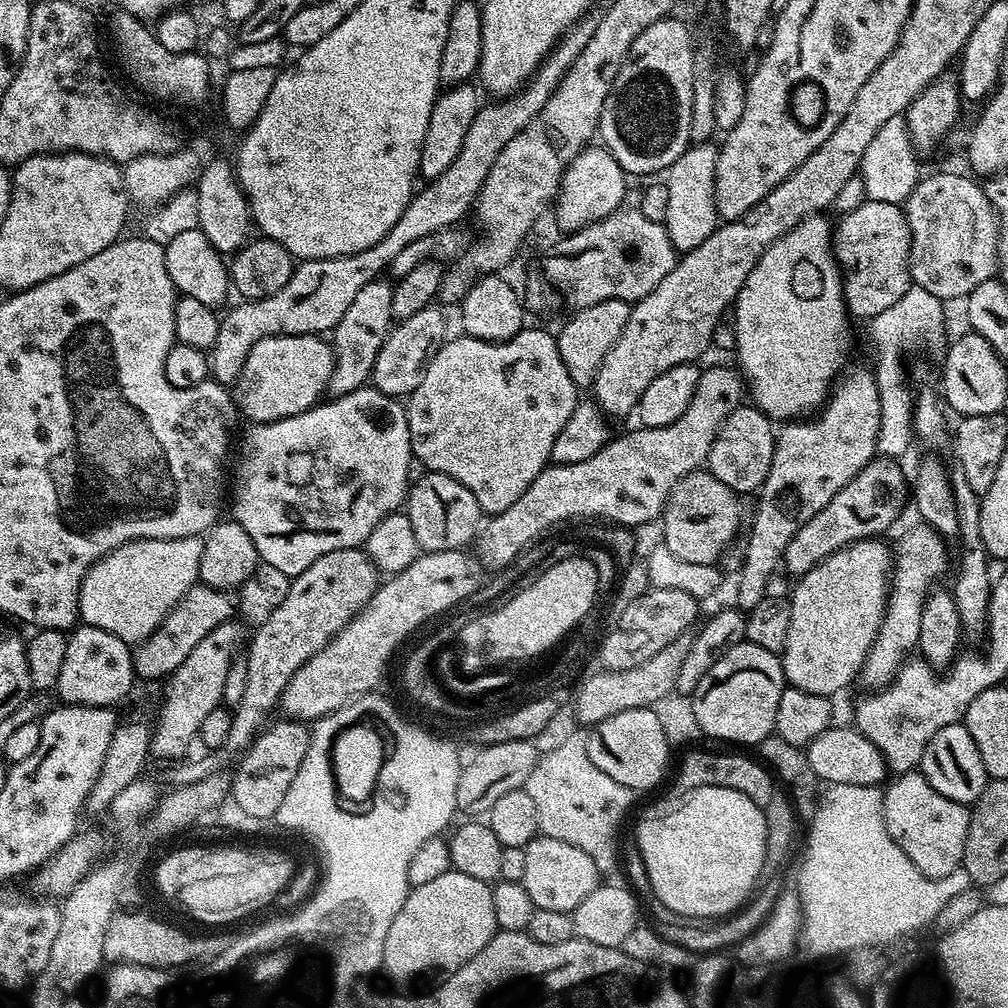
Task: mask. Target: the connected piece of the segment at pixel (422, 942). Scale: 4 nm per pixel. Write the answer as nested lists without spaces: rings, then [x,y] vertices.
[[[447,871],[417,888],[415,885],[394,922],[390,922],[390,934],[386,934],[384,943],[382,972],[400,984],[408,984],[427,972],[457,972],[474,958],[474,954],[483,950],[498,931],[492,884],[470,878],[470,874]]]

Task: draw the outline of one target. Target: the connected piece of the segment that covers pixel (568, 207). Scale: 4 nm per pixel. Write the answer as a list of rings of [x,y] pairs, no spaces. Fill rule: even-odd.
[[[589,146],[580,151],[564,171],[564,177],[560,179],[560,191],[554,201],[556,224],[561,228],[561,233],[578,232],[587,224],[595,224],[596,221],[606,218],[625,203],[624,180],[626,181],[626,173],[608,153],[607,148]]]

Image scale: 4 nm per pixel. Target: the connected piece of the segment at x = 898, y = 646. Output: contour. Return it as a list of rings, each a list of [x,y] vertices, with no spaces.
[[[927,526],[912,528],[897,544],[890,573],[888,607],[880,623],[878,634],[866,654],[859,679],[869,684],[869,689],[883,690],[892,683],[896,671],[913,655],[919,642],[922,610],[930,593],[937,587],[936,579],[948,568],[948,548],[945,537]]]

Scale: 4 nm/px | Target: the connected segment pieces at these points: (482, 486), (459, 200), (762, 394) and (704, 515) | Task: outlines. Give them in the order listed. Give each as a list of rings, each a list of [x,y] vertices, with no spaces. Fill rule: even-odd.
[[[526,326],[514,338],[494,342],[493,340],[479,340],[473,336],[457,335],[457,340],[445,339],[444,345],[434,354],[434,358],[426,366],[422,374],[422,382],[412,391],[412,395],[407,397],[406,411],[408,414],[408,425],[410,426],[410,442],[412,443],[412,454],[417,461],[420,460],[429,472],[441,472],[466,486],[474,498],[478,498],[478,506],[481,513],[495,514],[502,510],[510,510],[522,494],[526,494],[526,486],[538,478],[538,474],[543,468],[547,468],[554,450],[554,438],[558,438],[558,433],[562,426],[570,419],[570,414],[574,414],[574,406],[578,403],[578,389],[576,383],[570,378],[566,366],[562,362],[562,354],[558,354],[556,336],[553,333],[543,332],[540,328]]]
[[[596,14],[581,17],[560,37],[519,92],[492,102],[496,104],[481,103],[478,114],[474,114],[474,122],[470,122],[470,130],[466,130],[466,139],[462,142],[462,150],[458,150],[458,158],[450,162],[450,166],[437,180],[425,183],[425,188],[421,187],[413,195],[402,218],[398,218],[398,222],[394,222],[394,226],[390,226],[390,230],[381,240],[374,242],[374,246],[349,256],[299,261],[293,267],[290,282],[286,282],[278,294],[270,294],[261,300],[244,300],[237,308],[223,313],[220,316],[218,338],[214,338],[208,356],[211,379],[217,384],[235,385],[236,379],[242,374],[242,366],[246,366],[250,350],[254,350],[254,346],[258,346],[258,342],[267,336],[318,336],[331,333],[342,314],[346,314],[350,302],[354,302],[356,295],[362,291],[362,286],[381,279],[382,274],[389,271],[396,255],[410,242],[459,225],[459,220],[467,212],[469,215],[475,205],[476,195],[482,190],[482,182],[486,182],[486,174],[490,174],[490,166],[494,166],[494,158],[502,154],[502,146],[506,146],[514,134],[526,130],[534,118],[538,118],[538,110],[550,102],[566,70],[574,66],[574,58],[582,54],[586,42],[590,42],[594,30],[598,30],[599,21],[599,15]]]
[[[815,214],[808,216],[802,222],[790,229],[764,251],[762,258],[750,270],[750,278],[742,286],[742,290],[736,296],[734,313],[736,312],[736,356],[740,359],[738,368],[746,377],[747,391],[750,393],[750,400],[761,412],[768,415],[768,419],[773,422],[795,421],[803,417],[803,412],[815,413],[817,409],[825,403],[829,397],[830,389],[834,381],[845,371],[844,363],[848,360],[848,347],[852,344],[852,336],[848,333],[848,320],[850,313],[847,304],[844,303],[844,281],[840,275],[840,265],[836,262],[834,251],[834,224],[827,220],[827,215]]]
[[[697,470],[683,476],[668,495],[664,504],[663,547],[670,550],[682,562],[716,564],[719,556],[732,544],[736,527],[740,524],[741,497],[730,490],[707,470]]]

